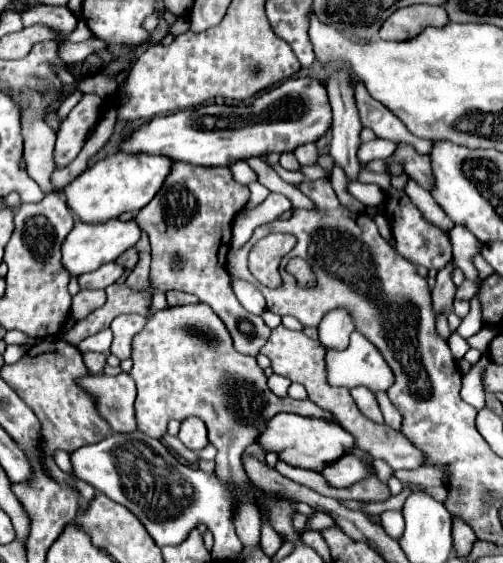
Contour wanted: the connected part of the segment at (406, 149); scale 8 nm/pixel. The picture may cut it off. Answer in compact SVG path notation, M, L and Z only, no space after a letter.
M399 144L393 154L393 160L403 162L409 178L413 178L421 188L431 192L431 160L429 160L429 156L417 154L415 148L409 144Z

